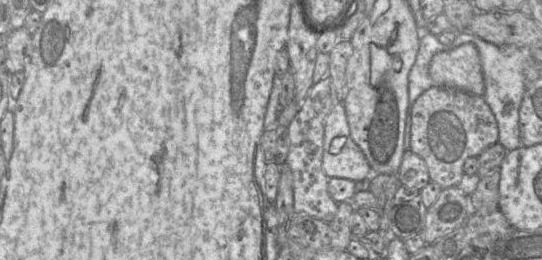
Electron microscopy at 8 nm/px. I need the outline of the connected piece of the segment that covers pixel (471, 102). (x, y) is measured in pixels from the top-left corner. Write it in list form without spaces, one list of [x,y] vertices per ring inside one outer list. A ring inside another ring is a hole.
[[[435,86],[423,92],[412,106],[410,150],[424,160],[430,181],[442,189],[457,186],[464,175],[465,160],[478,157],[498,138],[497,121],[482,96]]]

